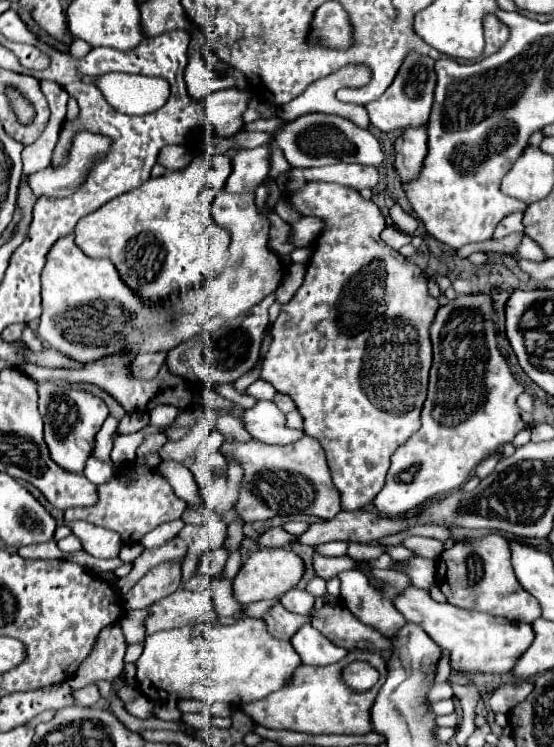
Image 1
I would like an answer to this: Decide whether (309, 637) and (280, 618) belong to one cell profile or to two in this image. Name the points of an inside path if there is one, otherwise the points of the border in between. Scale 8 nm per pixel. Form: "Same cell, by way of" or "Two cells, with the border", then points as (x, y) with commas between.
Two cells, with the border (290, 641), (291, 637), (295, 635), (296, 630), (300, 629), (300, 626), (303, 626), (305, 623), (310, 622)

